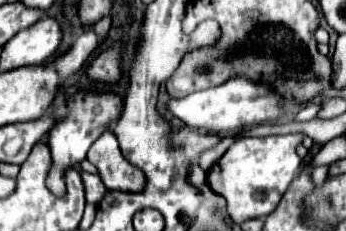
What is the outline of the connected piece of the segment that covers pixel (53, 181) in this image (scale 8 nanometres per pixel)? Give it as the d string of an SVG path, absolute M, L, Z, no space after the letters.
M80 91L68 99L68 113L64 117L58 117L60 119L58 125L48 133L50 135L48 145L52 151L52 167L50 167L46 185L54 195L62 197L66 193L64 173L86 159L86 151L90 149L90 145L100 137L100 131L106 131L120 117L120 111L122 111L122 99L116 93L98 95L98 93Z

